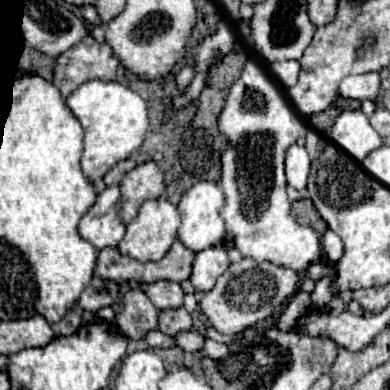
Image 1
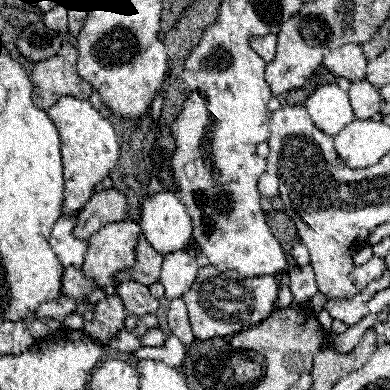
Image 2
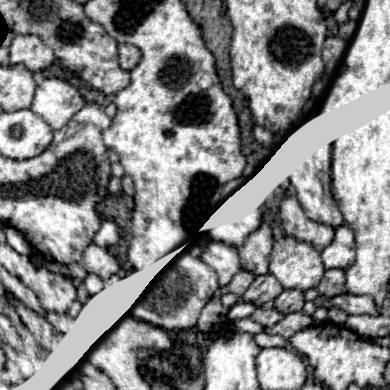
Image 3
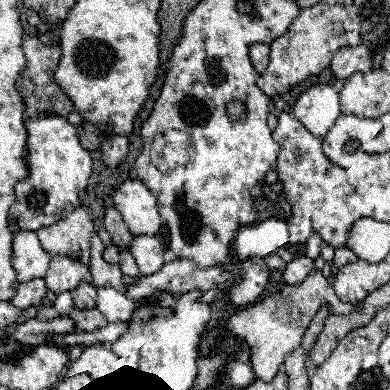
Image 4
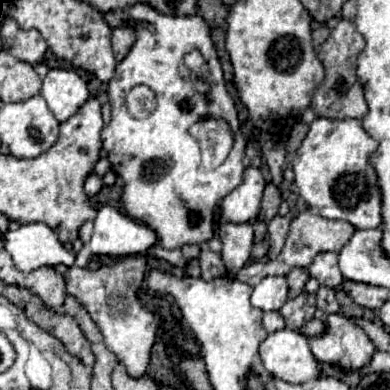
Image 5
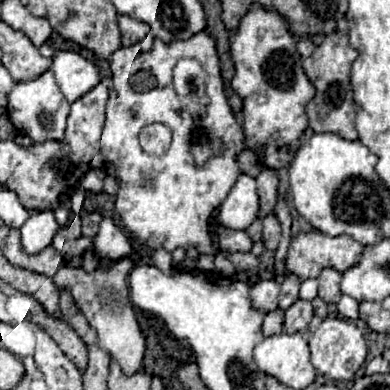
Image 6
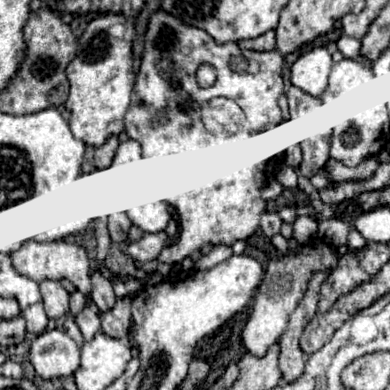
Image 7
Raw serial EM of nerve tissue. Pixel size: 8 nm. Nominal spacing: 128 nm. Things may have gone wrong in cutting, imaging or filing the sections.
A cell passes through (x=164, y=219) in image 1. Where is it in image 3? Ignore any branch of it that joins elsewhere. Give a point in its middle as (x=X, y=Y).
(x=303, y=272)

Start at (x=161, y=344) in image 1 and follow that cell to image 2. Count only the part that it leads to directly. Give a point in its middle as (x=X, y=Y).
(x=125, y=341)

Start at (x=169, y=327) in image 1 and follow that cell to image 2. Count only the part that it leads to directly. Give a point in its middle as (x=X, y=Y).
(x=138, y=325)

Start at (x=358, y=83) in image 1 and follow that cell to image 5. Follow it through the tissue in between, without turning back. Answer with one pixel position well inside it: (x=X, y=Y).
(x=26, y=45)

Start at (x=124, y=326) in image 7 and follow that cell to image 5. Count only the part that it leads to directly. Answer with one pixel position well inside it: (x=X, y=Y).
(x=272, y=322)

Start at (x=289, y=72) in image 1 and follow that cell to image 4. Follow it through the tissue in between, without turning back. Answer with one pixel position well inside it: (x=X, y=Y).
(x=259, y=53)

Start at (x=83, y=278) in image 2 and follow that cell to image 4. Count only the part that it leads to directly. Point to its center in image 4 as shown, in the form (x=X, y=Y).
(x=27, y=294)

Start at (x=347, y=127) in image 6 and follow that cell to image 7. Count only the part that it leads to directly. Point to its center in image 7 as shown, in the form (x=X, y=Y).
(x=41, y=85)

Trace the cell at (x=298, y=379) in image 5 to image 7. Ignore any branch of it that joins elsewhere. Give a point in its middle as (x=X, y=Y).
(x=104, y=360)

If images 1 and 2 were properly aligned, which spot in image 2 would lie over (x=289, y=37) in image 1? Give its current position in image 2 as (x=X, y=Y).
(x=271, y=17)

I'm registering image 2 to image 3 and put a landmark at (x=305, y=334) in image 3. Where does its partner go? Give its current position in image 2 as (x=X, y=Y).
(x=85, y=342)

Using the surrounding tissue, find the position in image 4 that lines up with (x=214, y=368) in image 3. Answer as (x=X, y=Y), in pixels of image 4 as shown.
(x=185, y=355)

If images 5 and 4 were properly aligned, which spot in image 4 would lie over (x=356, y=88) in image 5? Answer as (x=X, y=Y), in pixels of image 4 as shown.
(x=22, y=96)

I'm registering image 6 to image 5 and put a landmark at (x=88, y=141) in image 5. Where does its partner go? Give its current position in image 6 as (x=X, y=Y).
(x=94, y=130)

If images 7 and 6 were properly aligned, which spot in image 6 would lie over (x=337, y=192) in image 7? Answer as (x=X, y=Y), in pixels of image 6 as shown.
(x=62, y=172)

